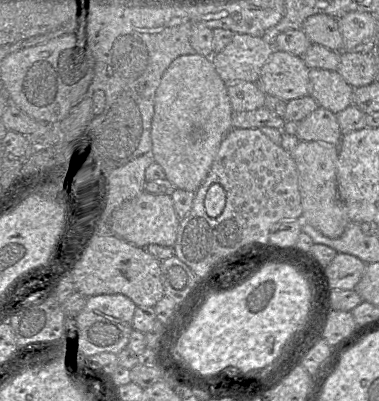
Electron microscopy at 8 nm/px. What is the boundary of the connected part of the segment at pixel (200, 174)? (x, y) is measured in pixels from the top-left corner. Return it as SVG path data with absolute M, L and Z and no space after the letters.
M194 53L177 57L162 76L154 100L151 126L151 156L166 174L171 188L196 192L208 175L223 139L232 127L232 106L227 85L217 73L211 57Z

